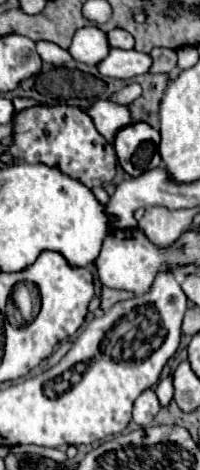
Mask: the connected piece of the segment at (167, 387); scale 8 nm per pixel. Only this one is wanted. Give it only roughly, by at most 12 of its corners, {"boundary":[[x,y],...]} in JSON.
{"boundary":[[173,377],[161,379],[155,393],[161,405],[173,397]]}

